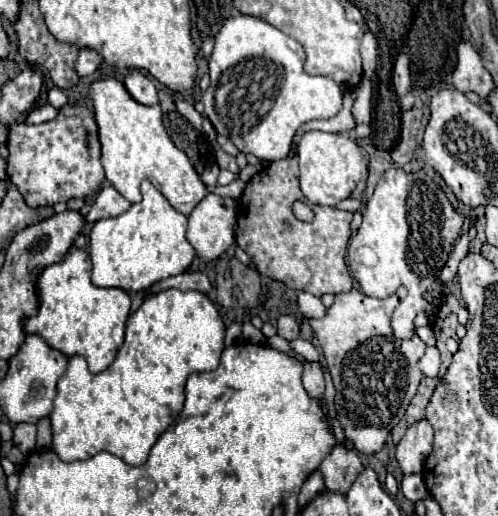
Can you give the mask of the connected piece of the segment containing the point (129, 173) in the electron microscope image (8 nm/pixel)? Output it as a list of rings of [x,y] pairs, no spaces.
[[[115,78],[93,82],[91,98],[95,120],[99,126],[101,164],[113,188],[123,194],[129,202],[139,202],[139,184],[143,180],[149,180],[171,202],[177,212],[189,216],[197,208],[197,202],[201,202],[201,198],[209,194],[209,190],[203,184],[201,176],[195,172],[187,154],[179,150],[169,138],[159,104],[143,106],[135,102],[125,90],[125,86]]]

